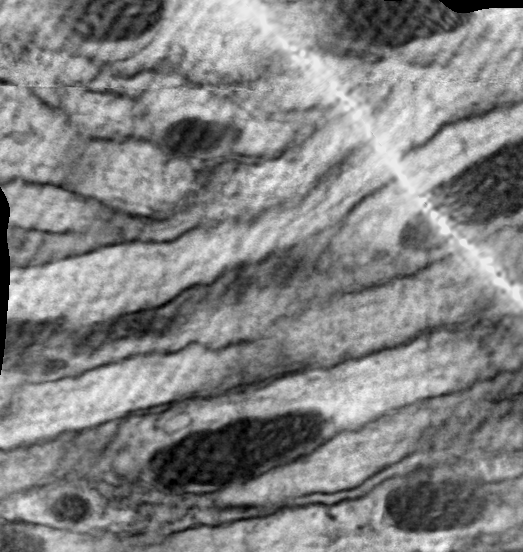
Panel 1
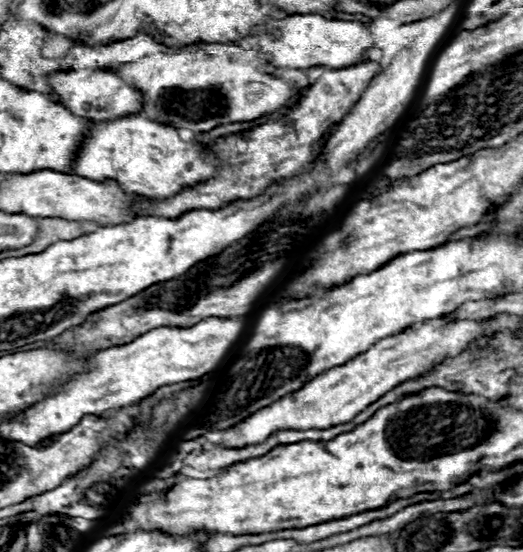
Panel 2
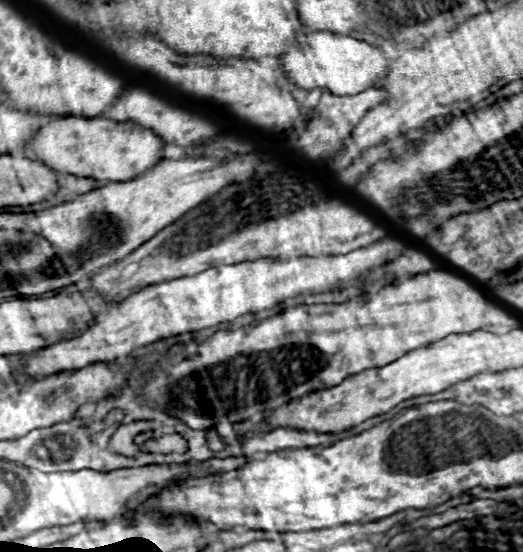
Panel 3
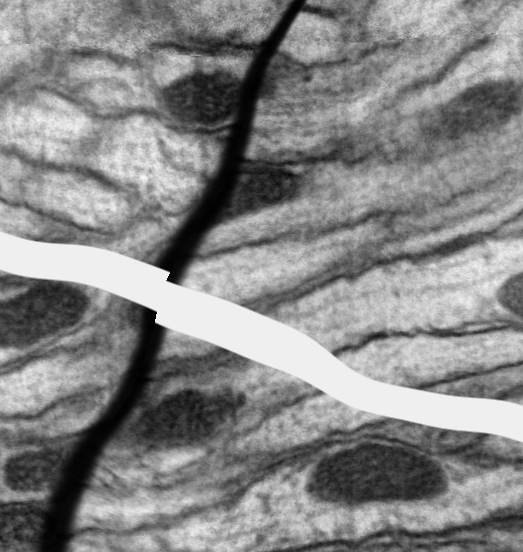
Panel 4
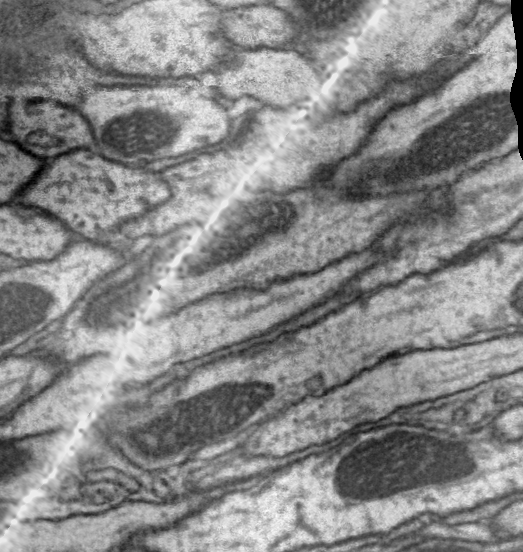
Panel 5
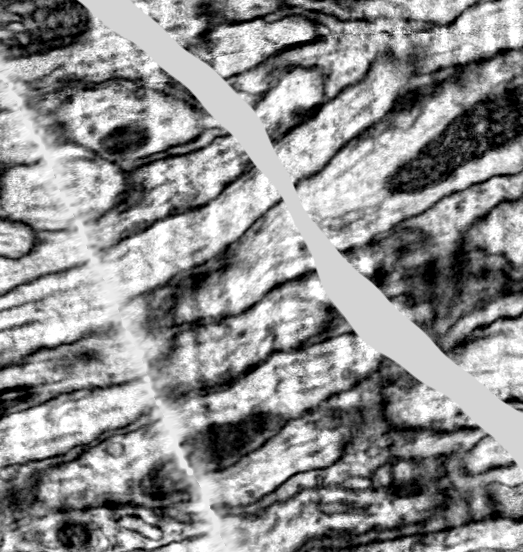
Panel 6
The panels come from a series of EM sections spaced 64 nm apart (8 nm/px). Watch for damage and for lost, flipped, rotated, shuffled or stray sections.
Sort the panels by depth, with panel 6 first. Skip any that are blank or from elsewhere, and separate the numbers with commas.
6, 1, 2, 3, 5, 4

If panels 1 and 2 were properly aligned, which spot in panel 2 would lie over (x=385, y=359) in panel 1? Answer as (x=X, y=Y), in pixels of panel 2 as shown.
(x=360, y=286)

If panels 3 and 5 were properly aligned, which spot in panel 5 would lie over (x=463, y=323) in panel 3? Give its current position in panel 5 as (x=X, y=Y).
(x=396, y=347)

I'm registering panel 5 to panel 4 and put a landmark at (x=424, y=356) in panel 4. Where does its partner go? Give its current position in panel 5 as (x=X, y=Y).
(x=439, y=369)

